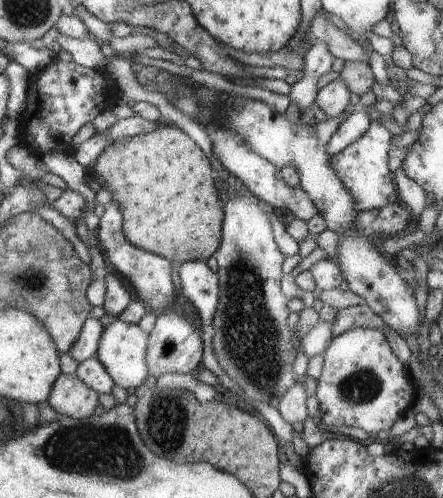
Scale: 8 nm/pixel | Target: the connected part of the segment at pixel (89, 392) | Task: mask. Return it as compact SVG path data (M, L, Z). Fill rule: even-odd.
M61 373L48 394L48 404L60 418L82 420L95 414L94 410L99 404L98 398L100 394L84 384L74 373Z

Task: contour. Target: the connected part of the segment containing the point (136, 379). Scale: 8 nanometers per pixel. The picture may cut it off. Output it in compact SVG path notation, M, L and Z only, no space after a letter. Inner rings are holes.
M117 319L102 331L98 340L98 352L96 360L104 364L108 376L112 378L116 386L120 386L129 392L133 392L148 379L148 364L146 364L146 348L148 348L148 336L137 324L124 322Z

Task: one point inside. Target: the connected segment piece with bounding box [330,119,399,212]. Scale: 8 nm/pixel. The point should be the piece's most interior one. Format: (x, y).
(363, 168)

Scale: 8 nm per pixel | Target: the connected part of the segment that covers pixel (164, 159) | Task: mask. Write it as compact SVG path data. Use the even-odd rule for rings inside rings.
M160 123L154 132L112 141L97 157L94 172L99 184L111 193L122 211L122 234L132 246L167 258L176 265L195 260L206 262L218 250L225 212L214 182L214 169L208 155L179 127Z

